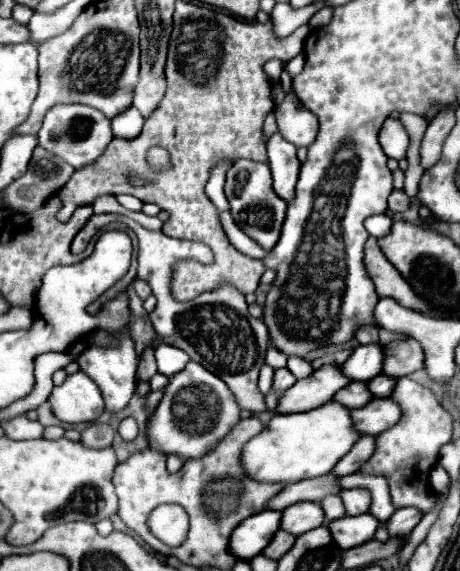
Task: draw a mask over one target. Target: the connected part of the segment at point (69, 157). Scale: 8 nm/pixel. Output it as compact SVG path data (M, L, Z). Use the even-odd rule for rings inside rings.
M56 105L52 107L46 117L44 125L38 131L40 147L50 151L52 155L58 155L66 163L70 163L74 169L82 169L90 163L94 163L112 141L112 129L110 119L104 117L104 113L90 109L88 105Z

